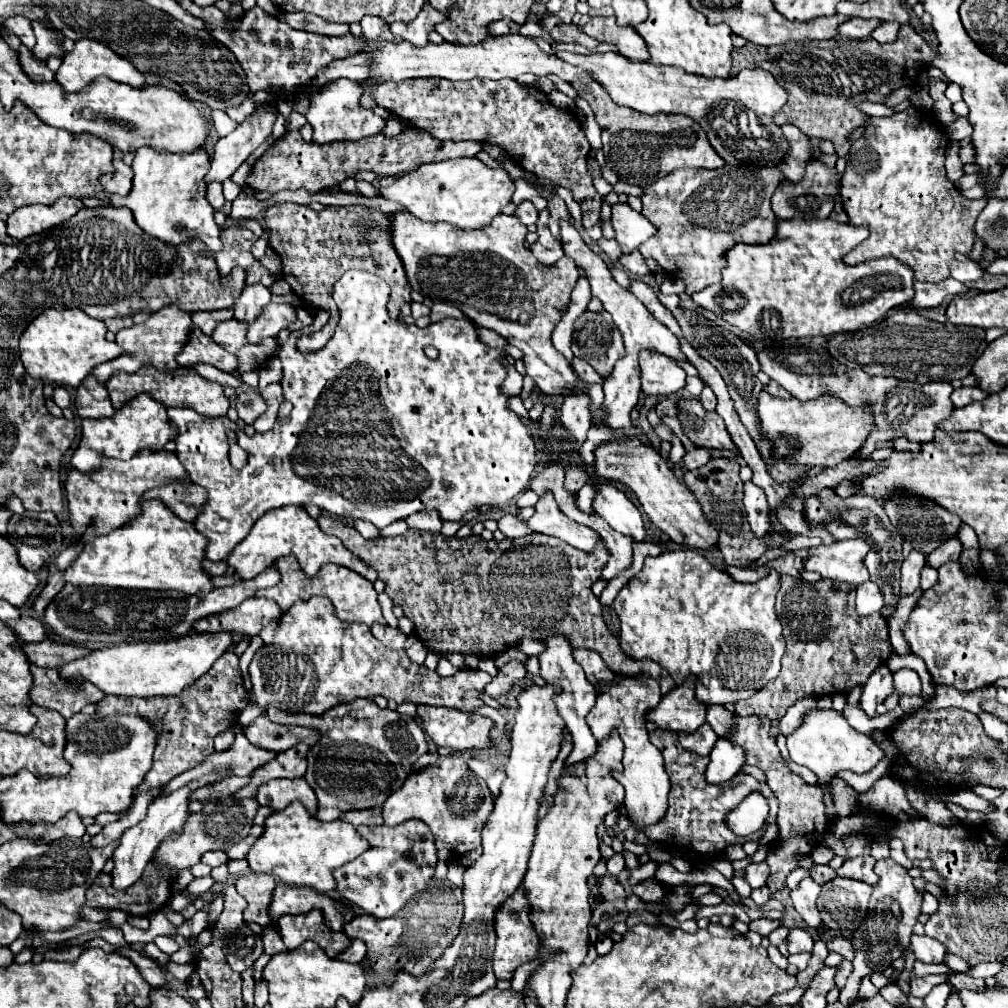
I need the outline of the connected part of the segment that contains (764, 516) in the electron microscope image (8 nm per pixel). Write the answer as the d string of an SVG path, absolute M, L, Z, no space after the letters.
M751 481L745 483L745 511L747 511L747 519L751 525L751 531L757 537L765 537L771 531L771 511L765 499L765 493L753 485Z

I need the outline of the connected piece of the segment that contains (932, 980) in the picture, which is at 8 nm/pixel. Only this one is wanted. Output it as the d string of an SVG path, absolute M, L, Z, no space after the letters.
M929 975L929 977L923 977L923 979L915 979L911 981L911 995L915 997L927 997L929 991L941 983L947 983L947 975Z

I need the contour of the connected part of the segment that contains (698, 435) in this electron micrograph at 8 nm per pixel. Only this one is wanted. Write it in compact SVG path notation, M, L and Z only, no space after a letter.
M681 399L679 409L683 431L695 445L707 449L727 449L739 455L723 419L717 413L705 411L697 399Z

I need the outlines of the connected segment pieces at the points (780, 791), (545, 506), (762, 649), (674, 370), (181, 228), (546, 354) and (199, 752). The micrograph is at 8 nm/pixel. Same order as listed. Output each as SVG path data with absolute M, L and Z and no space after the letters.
M735 717L735 721L737 721L737 733L729 739L747 751L749 765L757 765L759 769L765 771L767 783L775 791L775 797L779 801L779 815L777 815L779 839L771 845L771 851L767 855L767 863L771 867L771 875L767 879L767 885L771 887L771 891L779 891L785 887L785 877L793 869L797 869L795 853L805 855L811 849L815 849L819 845L817 839L823 837L823 833L829 829L831 819L826 812L821 788L817 785L808 785L799 775L789 771L787 763L783 761L783 757L779 753L777 739L775 739L775 735L771 735L771 721L757 719L757 717Z
M547 491L537 507L535 507L535 515L527 521L527 525L537 531L537 533L543 533L543 535L551 535L551 537L557 537L565 543L569 543L571 547L577 547L581 551L593 551L597 547L597 541L601 539L597 531L585 527L585 525L579 525L575 521L571 521L567 515L563 515L557 507L557 501L553 499L551 491Z
M663 551L657 557L647 557L643 569L613 601L613 609L619 617L619 643L633 659L649 657L657 661L669 671L675 683L683 683L689 675L697 675L697 699L707 705L727 705L749 699L781 671L785 639L781 635L781 621L775 613L779 583L777 571L771 571L757 583L737 583L723 569L713 567L699 551Z
M651 351L639 353L639 365L641 365L641 383L643 391L647 395L671 395L685 387L685 371L669 357L657 355Z
M141 147L135 151L133 159L133 189L129 195L113 195L109 201L115 207L129 207L137 225L167 243L179 245L181 235L191 235L201 239L211 251L219 251L219 225L213 219L215 209L207 201L205 175L209 171L209 153L205 147L193 151L193 155L173 155L169 151L153 151L151 147Z
M407 211L393 215L393 243L413 289L421 291L421 295L433 303L441 301L461 307L475 323L497 331L511 345L521 349L525 371L543 393L567 395L567 385L589 393L593 421L601 423L605 415L603 387L583 383L551 343L551 333L561 319L561 309L569 305L571 291L579 279L577 265L565 257L561 257L557 265L539 263L525 247L525 235L527 227L515 215L503 213L497 215L491 225L473 231L461 231L449 223L425 223Z
M227 653L223 655L197 683L191 683L181 691L181 695L175 697L161 697L161 699L113 699L105 697L103 701L97 703L97 715L149 715L151 723L161 729L159 743L153 755L153 767L147 773L141 791L149 791L151 787L165 785L179 773L193 769L201 765L215 749L213 749L213 739L223 733L225 729L231 729L239 723L241 711L249 705L249 695L245 693L243 687L243 677L239 675L239 665L237 657Z

